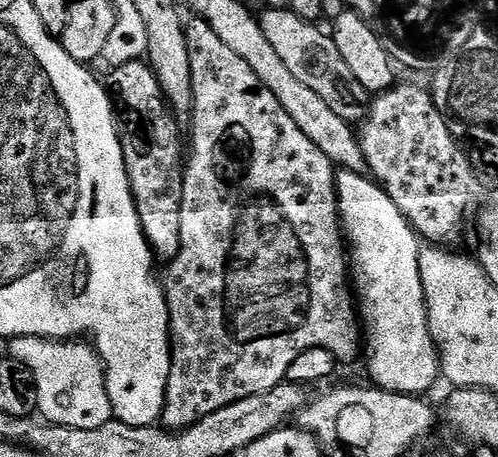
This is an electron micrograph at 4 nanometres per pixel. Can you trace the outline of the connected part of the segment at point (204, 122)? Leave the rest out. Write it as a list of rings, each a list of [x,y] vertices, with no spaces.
[[[191,19],[186,24],[188,38],[188,58],[192,61],[192,94],[194,109],[190,112],[188,125],[188,155],[184,160],[182,173],[182,205],[180,206],[180,250],[174,260],[169,261],[170,268],[164,272],[166,301],[170,310],[170,374],[166,402],[160,421],[161,427],[180,432],[191,428],[196,422],[208,418],[216,410],[224,406],[232,406],[232,402],[240,402],[244,398],[252,398],[256,394],[264,394],[276,385],[283,383],[288,374],[288,366],[304,354],[304,350],[323,348],[328,350],[343,365],[350,364],[364,352],[364,328],[360,323],[360,312],[356,307],[356,296],[348,284],[348,245],[344,239],[342,222],[338,215],[338,186],[336,168],[330,159],[312,142],[312,138],[304,135],[304,130],[288,118],[288,110],[276,102],[276,94],[268,90],[256,78],[252,66],[236,54],[236,50],[224,46],[208,26],[206,20]]]

